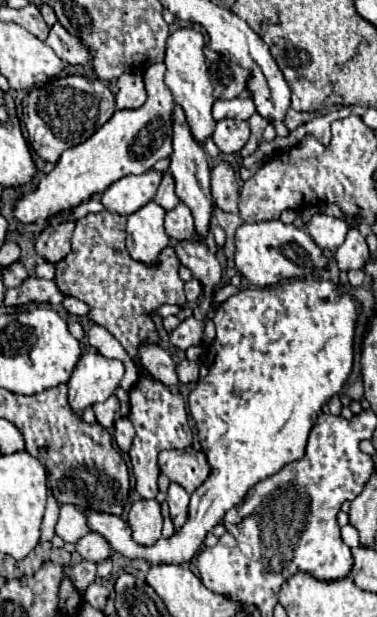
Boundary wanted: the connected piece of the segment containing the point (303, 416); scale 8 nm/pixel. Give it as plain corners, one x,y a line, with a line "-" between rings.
290,279
278,287
254,287
242,289
228,297
214,315
216,337
210,345
214,363
204,379
198,379
194,391
188,397
190,415
196,421
202,451
208,457
210,477
192,493
190,513
184,527
170,539
160,539
152,547
142,547
132,541
130,527
116,515
98,513
96,509
84,509
90,531
100,533
112,549
120,551
128,559
148,559
152,563
176,563
190,561
202,547
206,533
224,517
228,509
238,505
250,487
258,481
278,473
286,463
302,459
308,433
324,409
324,405
342,391
354,361
354,329
358,303
350,297
348,287
338,287
332,281
322,279

